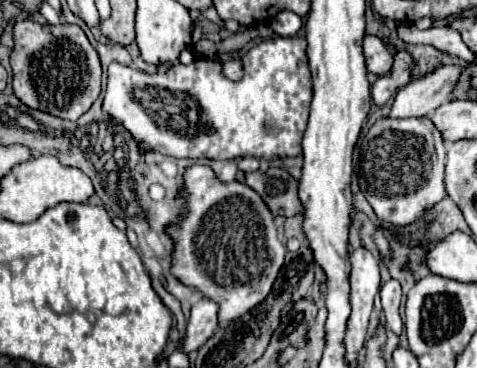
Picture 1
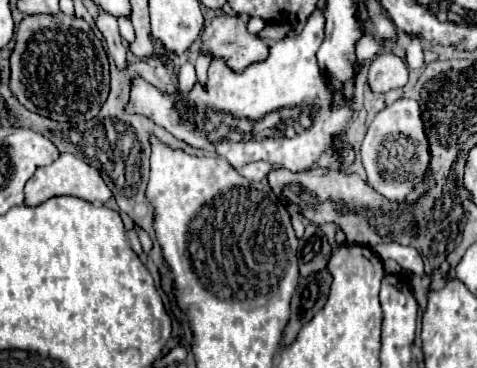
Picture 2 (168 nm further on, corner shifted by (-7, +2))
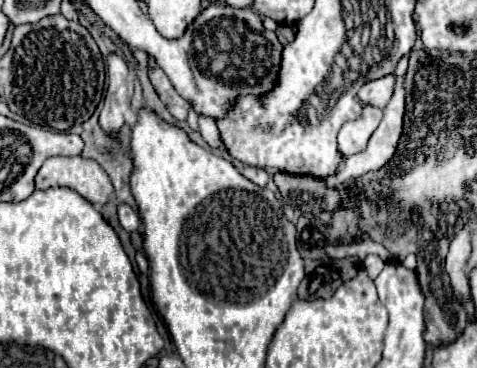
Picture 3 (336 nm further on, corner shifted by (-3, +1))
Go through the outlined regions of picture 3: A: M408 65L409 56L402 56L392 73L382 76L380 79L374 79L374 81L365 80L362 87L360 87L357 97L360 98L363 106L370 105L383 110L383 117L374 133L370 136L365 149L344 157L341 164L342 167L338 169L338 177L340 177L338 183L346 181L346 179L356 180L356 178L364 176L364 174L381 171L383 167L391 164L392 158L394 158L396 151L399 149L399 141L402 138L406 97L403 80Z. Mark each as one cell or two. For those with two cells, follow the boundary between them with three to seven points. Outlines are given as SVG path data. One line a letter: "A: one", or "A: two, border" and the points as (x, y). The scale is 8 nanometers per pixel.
A: two, border (393, 71), (395, 77), (393, 93), (383, 109)

